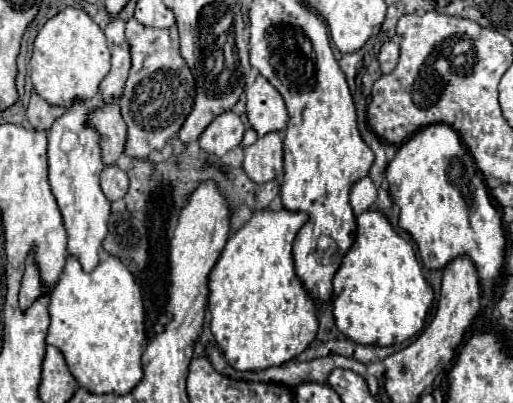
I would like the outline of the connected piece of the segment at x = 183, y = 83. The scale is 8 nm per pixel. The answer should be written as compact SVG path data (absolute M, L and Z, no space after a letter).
M130 19L126 23L126 39L132 53L132 69L118 101L128 125L124 153L134 159L146 159L152 151L160 151L182 127L194 105L194 77L178 53L176 25L170 29L148 29L136 19Z

